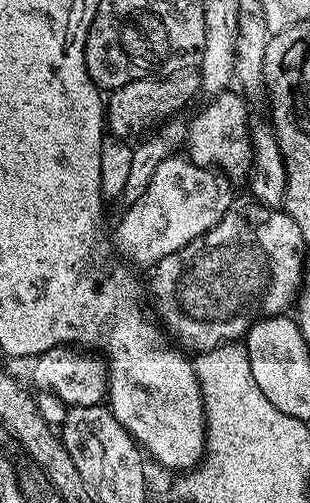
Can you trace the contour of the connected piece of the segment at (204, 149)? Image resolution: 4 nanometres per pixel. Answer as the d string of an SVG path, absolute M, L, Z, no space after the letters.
M228 89L216 94L212 103L207 103L186 124L186 154L197 165L218 169L232 181L246 180L253 167L253 148L247 127L247 107L242 94L234 95Z

